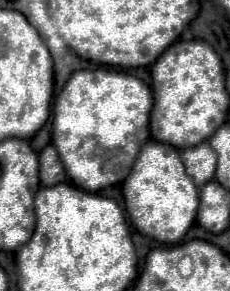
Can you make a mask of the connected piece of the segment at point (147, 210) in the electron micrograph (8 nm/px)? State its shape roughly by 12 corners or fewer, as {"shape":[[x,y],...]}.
{"shape":[[149,140],[123,184],[133,226],[165,244],[195,222],[179,150]]}

